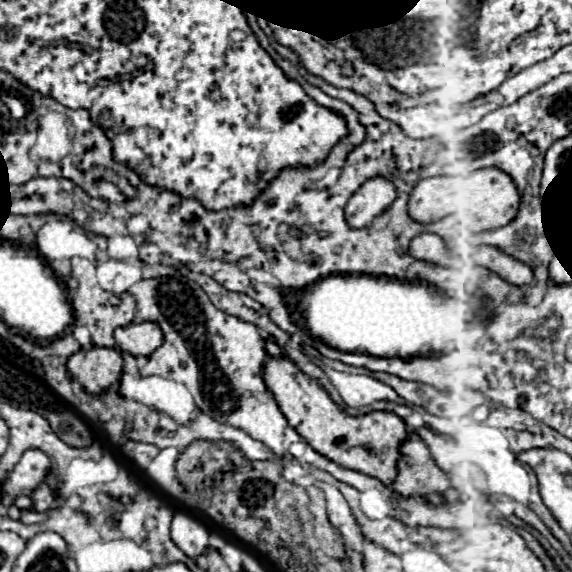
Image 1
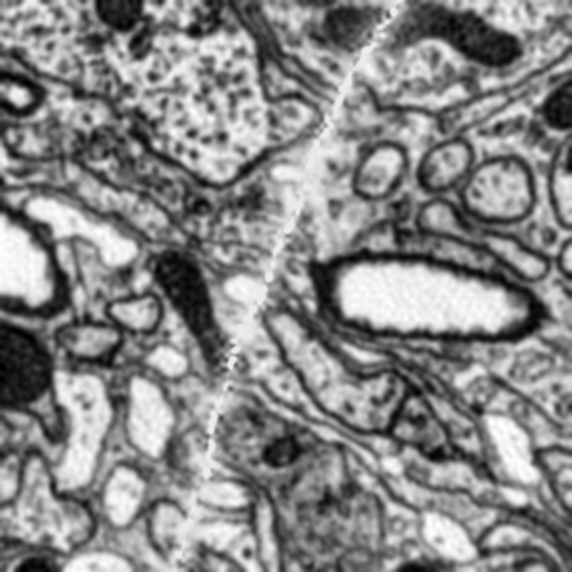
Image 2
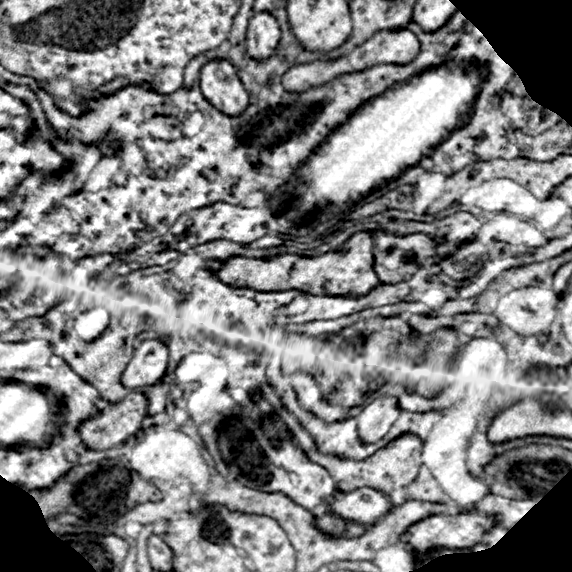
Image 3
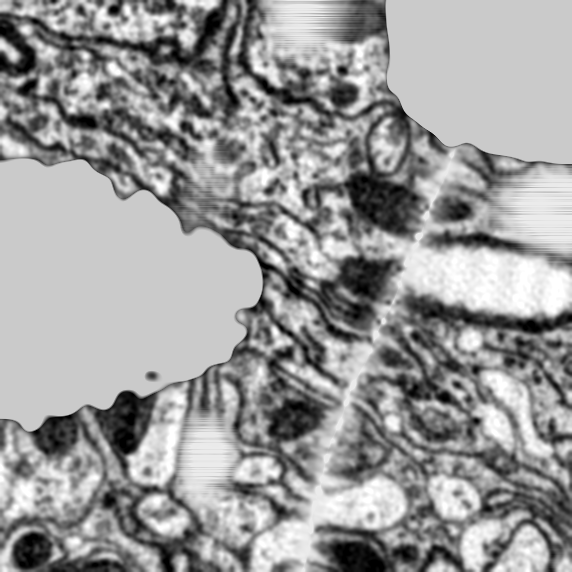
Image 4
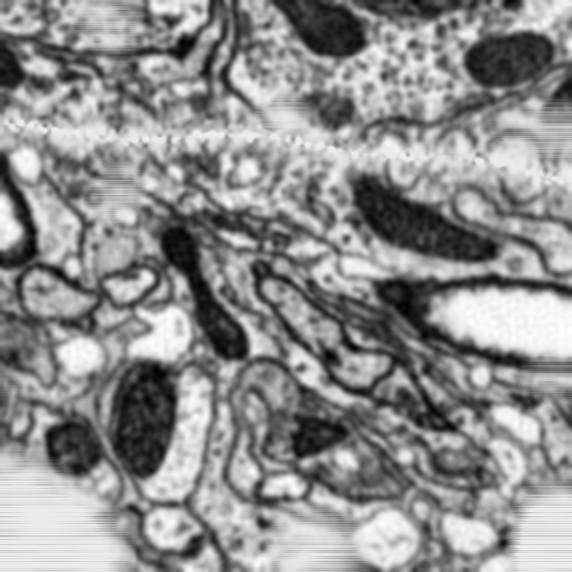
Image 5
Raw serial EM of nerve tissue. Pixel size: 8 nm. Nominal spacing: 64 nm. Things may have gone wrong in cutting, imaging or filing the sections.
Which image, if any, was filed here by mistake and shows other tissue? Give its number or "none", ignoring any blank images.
none

